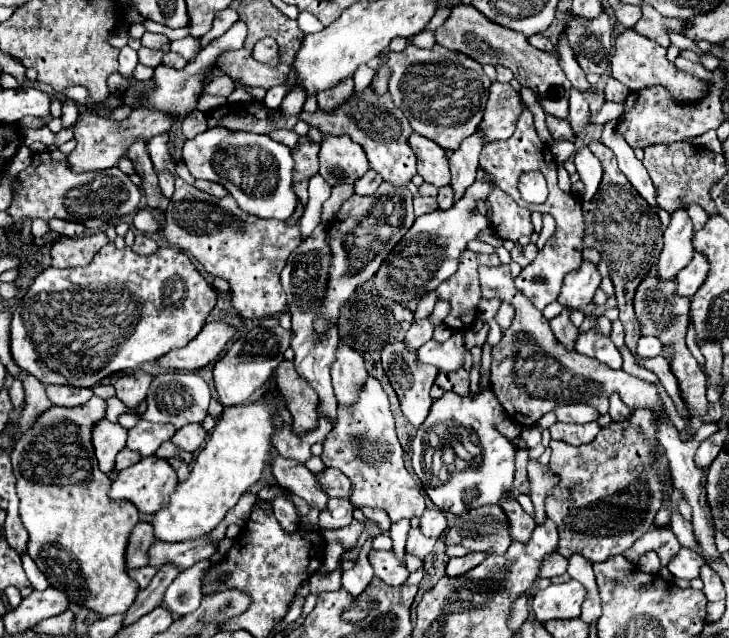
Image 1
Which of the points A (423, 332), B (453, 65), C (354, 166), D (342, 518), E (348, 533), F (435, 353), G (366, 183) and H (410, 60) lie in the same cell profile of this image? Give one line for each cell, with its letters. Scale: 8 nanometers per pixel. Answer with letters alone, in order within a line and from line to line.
A
B H
C
D
E
F
G

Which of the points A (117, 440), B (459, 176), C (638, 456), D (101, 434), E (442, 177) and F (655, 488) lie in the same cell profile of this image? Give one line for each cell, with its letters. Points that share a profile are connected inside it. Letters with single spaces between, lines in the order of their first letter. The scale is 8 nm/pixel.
A D
B
C F
E

